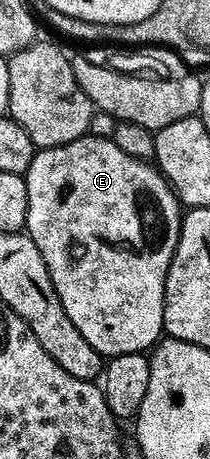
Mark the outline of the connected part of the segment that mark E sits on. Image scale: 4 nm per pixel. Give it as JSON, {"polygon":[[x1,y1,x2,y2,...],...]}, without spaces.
{"polygon":[[81,136,79,140,68,142,64,146,43,148,35,151,32,166,25,174,28,190,28,210,26,211,25,231,36,242,36,250,40,250,40,258,44,258,44,266,48,266,48,274,52,278,52,286,64,306,64,314,72,318,72,326,88,338,88,346,92,346,104,358,128,354,129,352,146,352,153,349,163,335,162,315,164,314,164,290,168,266,174,257,178,245,178,231,182,225,183,209,178,203,174,189,166,181,166,177,158,171,153,163,137,160,132,154,124,154,113,139,105,136]]}

